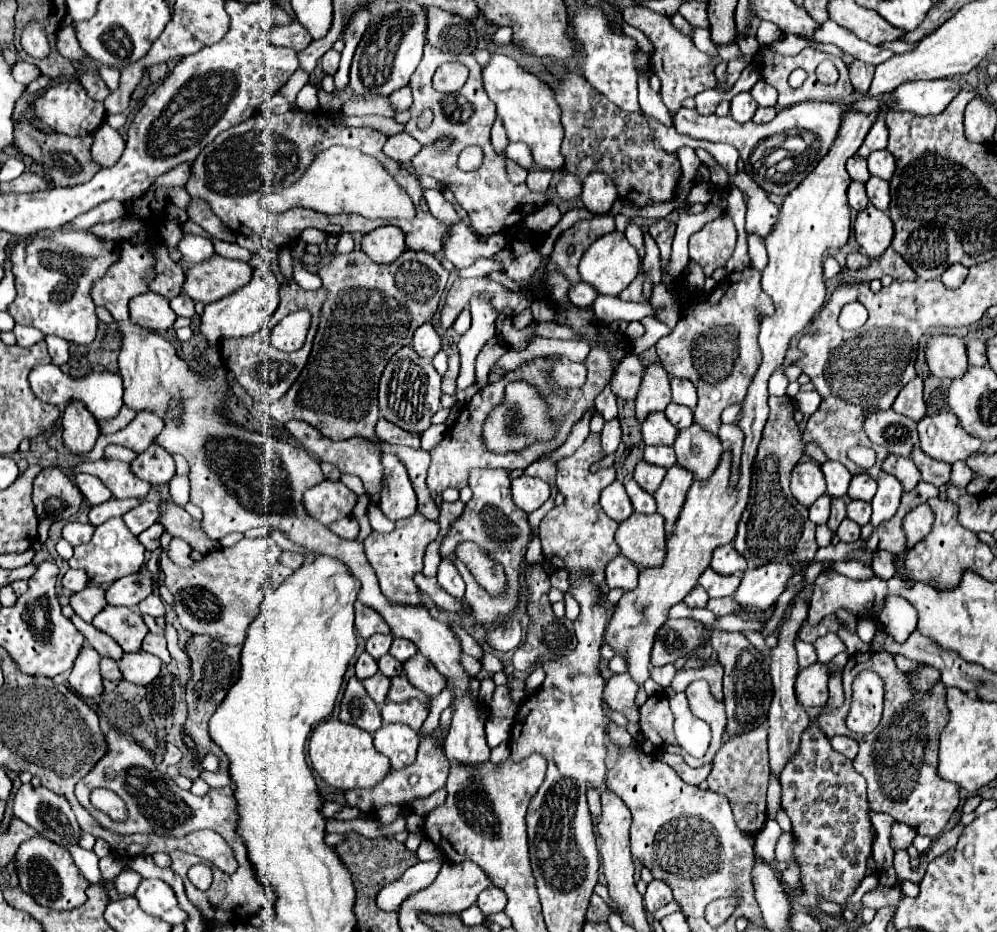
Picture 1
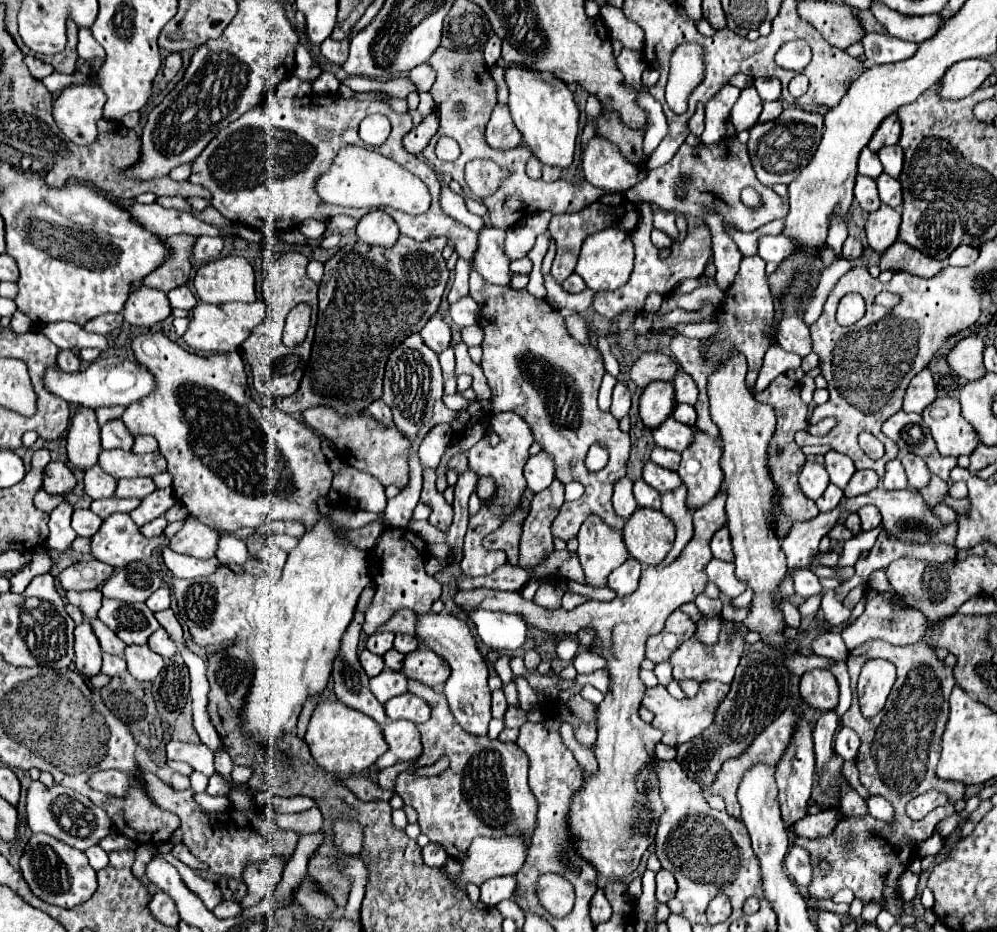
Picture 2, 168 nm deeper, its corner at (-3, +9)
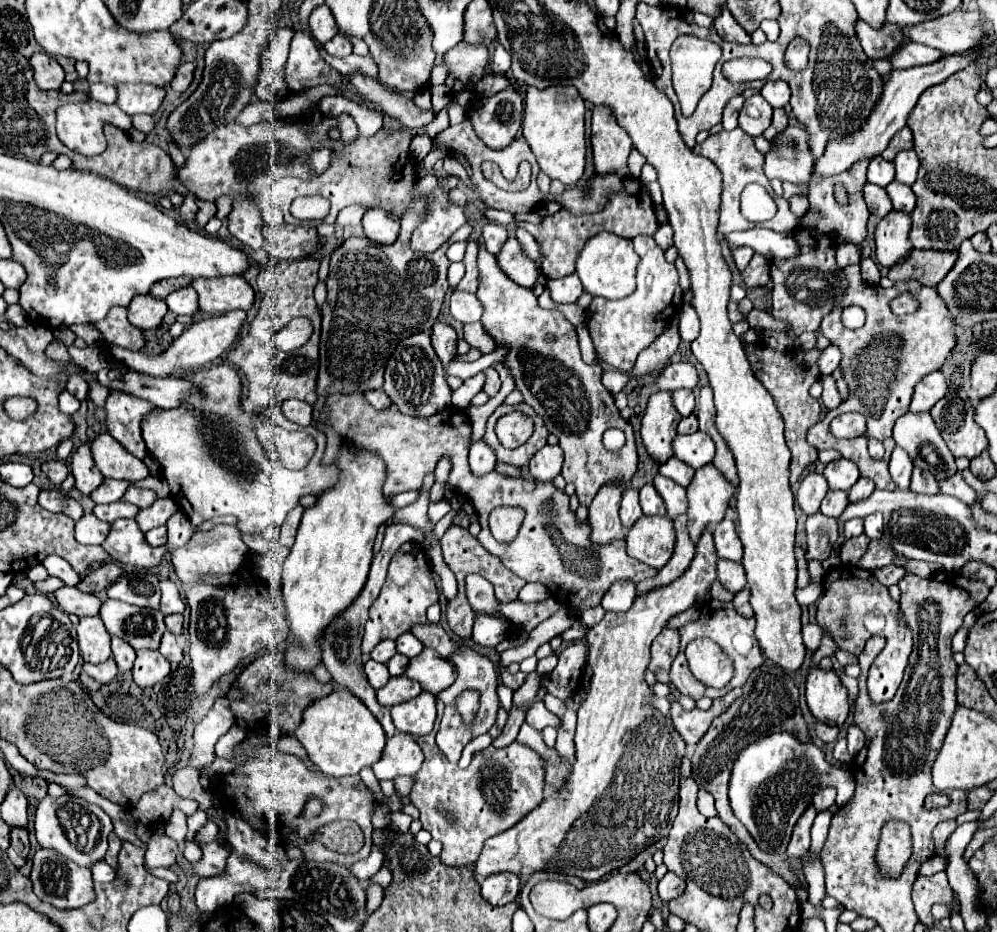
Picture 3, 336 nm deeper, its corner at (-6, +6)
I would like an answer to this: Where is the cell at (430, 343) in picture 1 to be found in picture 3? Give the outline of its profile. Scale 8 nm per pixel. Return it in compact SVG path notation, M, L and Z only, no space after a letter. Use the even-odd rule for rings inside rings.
M436 321L432 327L432 347L440 361L446 365L456 357L456 331L448 323Z

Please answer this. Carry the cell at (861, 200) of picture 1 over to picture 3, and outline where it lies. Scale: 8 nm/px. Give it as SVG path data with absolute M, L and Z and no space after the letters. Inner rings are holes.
M866 183L864 185L864 199L866 199L866 205L868 205L868 211L878 215L878 217L884 217L892 211L892 205L890 205L890 197L886 197L886 191L878 185L872 185L872 183Z

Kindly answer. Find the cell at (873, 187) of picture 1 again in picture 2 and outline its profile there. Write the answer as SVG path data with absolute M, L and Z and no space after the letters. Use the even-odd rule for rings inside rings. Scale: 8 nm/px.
M881 174L877 178L877 186L879 186L879 196L881 196L881 202L887 204L887 206L893 206L893 208L899 208L903 198L901 198L901 184L891 178L889 174Z

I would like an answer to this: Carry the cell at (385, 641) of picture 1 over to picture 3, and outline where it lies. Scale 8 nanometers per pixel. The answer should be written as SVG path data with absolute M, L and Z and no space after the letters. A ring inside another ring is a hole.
M386 639L386 641L378 643L378 645L372 649L370 657L372 657L374 661L378 661L378 663L386 663L386 661L390 661L390 657L394 657L394 653L396 653L396 643L390 641L390 639Z

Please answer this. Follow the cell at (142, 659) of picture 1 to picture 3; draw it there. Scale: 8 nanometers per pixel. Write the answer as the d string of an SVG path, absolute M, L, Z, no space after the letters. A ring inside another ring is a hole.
M136 651L136 661L132 667L134 683L138 687L152 687L160 683L170 673L170 663L160 651Z

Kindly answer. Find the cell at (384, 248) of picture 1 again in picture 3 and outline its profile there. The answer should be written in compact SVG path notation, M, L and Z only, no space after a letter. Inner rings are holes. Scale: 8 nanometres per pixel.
M370 209L362 217L364 235L376 245L390 245L398 239L400 219L382 209Z

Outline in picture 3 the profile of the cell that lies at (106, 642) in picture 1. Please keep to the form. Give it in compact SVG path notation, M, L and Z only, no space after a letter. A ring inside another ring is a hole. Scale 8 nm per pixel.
M112 637L112 653L114 653L114 661L118 663L120 671L132 669L136 651L130 649L130 645L126 645L126 641L122 641L120 637Z

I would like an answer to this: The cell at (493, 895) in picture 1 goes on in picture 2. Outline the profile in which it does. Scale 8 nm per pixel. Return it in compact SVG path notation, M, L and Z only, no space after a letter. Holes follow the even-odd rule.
M499 876L499 878L489 878L481 884L481 902L487 906L495 906L501 900L511 898L515 892L515 878L513 876Z

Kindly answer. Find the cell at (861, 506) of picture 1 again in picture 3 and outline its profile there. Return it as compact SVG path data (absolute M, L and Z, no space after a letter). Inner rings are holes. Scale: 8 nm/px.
M872 513L872 515L864 517L864 533L870 539L882 537L882 513Z

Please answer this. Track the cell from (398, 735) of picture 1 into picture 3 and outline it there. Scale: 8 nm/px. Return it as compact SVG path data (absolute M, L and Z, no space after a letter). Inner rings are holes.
M394 733L384 747L384 755L380 761L372 765L378 781L396 779L400 775L414 775L424 761L420 745L410 733Z

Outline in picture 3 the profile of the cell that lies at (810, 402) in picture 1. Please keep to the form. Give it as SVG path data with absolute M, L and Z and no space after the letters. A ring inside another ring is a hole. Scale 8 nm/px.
M822 377L822 387L824 387L824 391L822 391L822 403L824 403L824 407L826 409L838 407L842 403L842 399L840 399L840 395L836 391L834 379L832 377Z

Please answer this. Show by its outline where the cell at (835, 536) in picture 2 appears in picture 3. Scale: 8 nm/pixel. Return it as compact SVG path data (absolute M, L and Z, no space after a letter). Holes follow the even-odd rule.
M862 533L858 537L852 537L852 539L846 539L840 547L840 559L842 563L846 565L856 565L858 559L862 557L862 553L866 551L866 545L870 543L870 539Z

